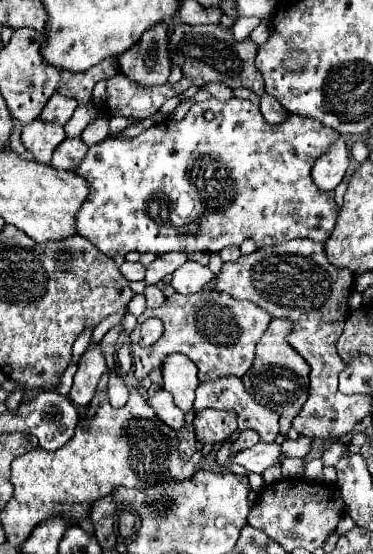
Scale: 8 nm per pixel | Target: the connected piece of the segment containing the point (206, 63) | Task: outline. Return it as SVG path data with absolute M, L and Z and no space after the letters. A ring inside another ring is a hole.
M171 23L167 31L167 45L169 45L169 57L171 65L179 67L183 71L183 77L193 79L195 87L205 87L207 83L225 83L231 89L251 89L265 93L263 77L259 73L257 79L257 67L255 67L255 55L257 45L251 39L237 41L231 33L231 27L223 25L185 25L185 23Z

